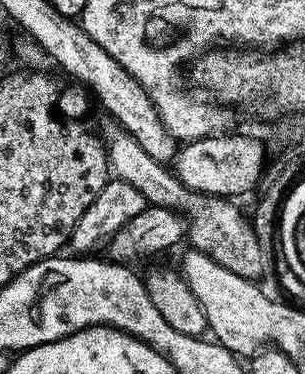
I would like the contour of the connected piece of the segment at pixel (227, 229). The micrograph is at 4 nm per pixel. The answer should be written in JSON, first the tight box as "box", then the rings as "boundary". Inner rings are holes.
{"box":[104,125,266,281],"boundary":[[[111,125],[104,132],[104,146],[108,148],[110,171],[115,178],[134,185],[140,193],[148,198],[149,204],[158,207],[171,207],[186,213],[186,235],[191,246],[210,256],[218,265],[230,269],[230,273],[238,273],[253,281],[259,280],[264,271],[266,256],[262,253],[260,242],[256,236],[255,226],[235,207],[233,200],[228,197],[202,195],[193,193],[182,185],[175,174],[165,164],[154,161],[129,131],[119,125]]]}

